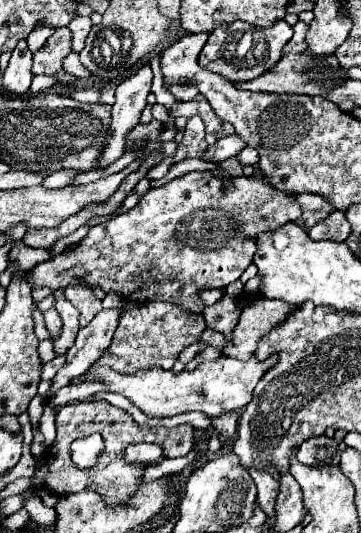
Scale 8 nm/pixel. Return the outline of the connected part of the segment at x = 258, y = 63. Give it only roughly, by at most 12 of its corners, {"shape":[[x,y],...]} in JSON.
{"shape":[[216,27],[200,65],[228,81],[274,67],[292,39],[274,27]]}

